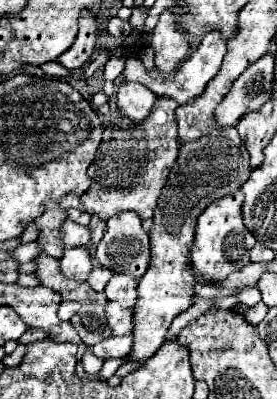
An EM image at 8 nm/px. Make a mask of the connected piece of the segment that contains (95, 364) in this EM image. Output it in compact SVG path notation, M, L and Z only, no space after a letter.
M87 349L87 353L83 355L83 363L85 363L85 361L87 361L87 373L89 373L89 375L99 373L99 369L103 367L103 359L95 357L95 355L91 353L91 349Z

